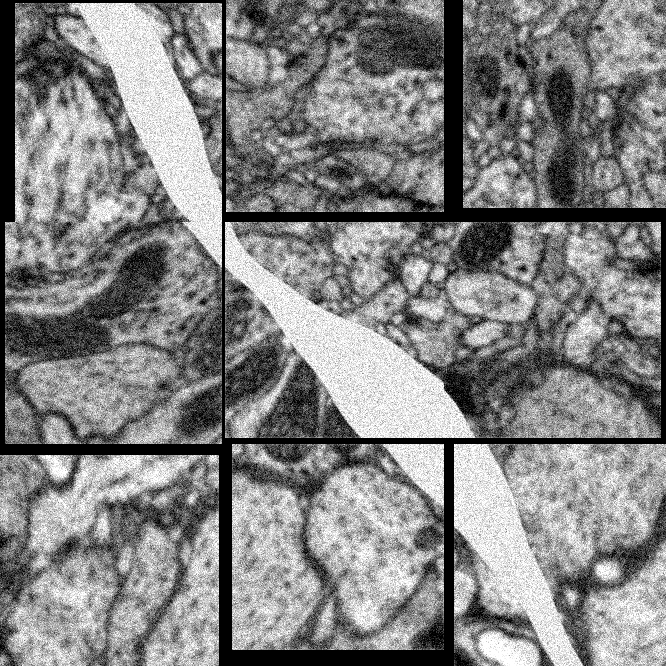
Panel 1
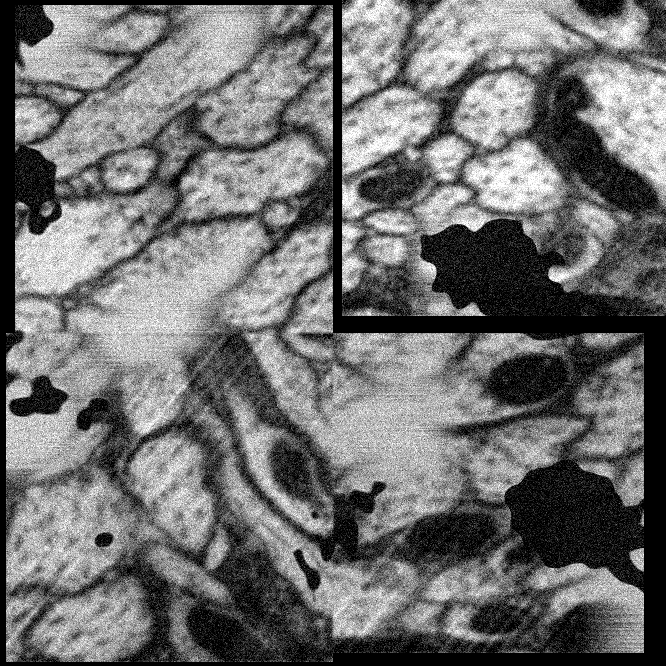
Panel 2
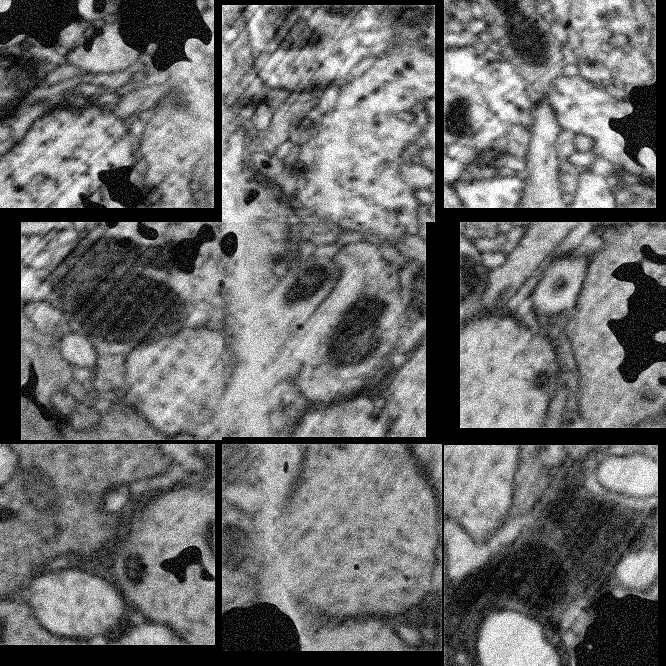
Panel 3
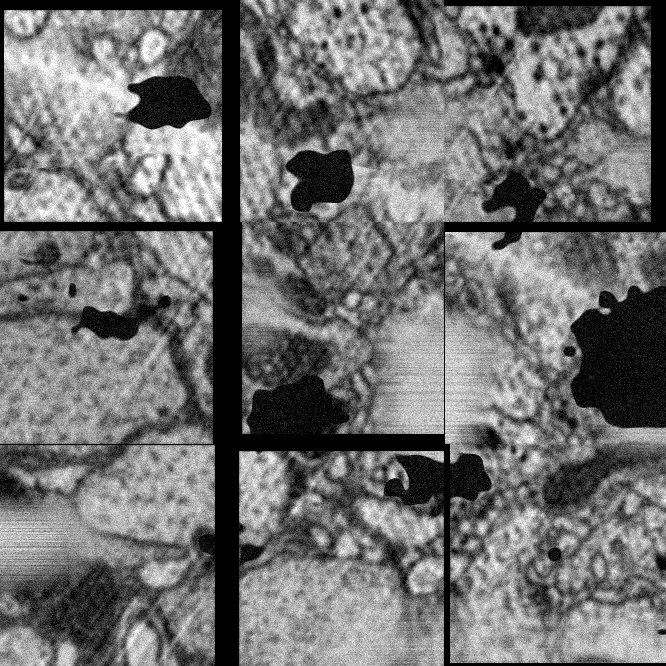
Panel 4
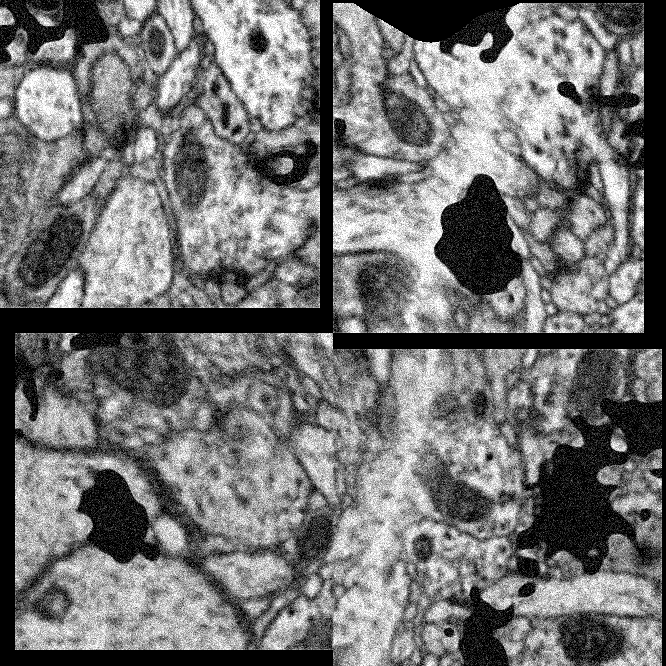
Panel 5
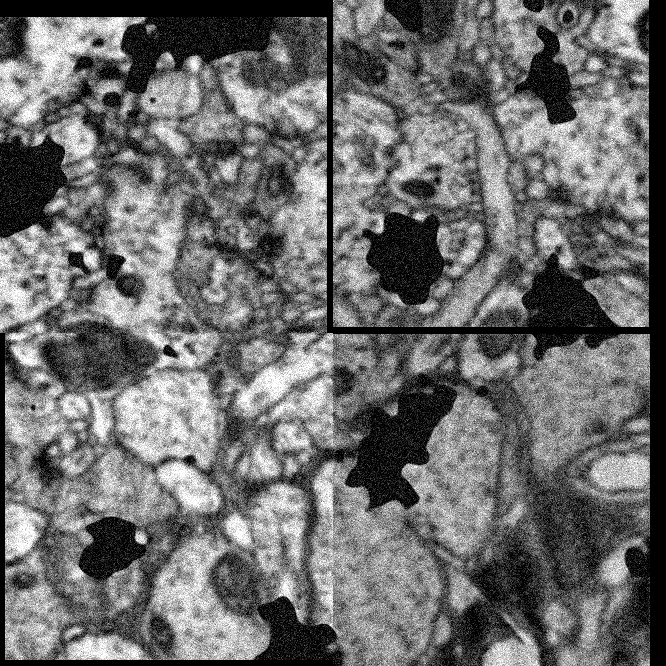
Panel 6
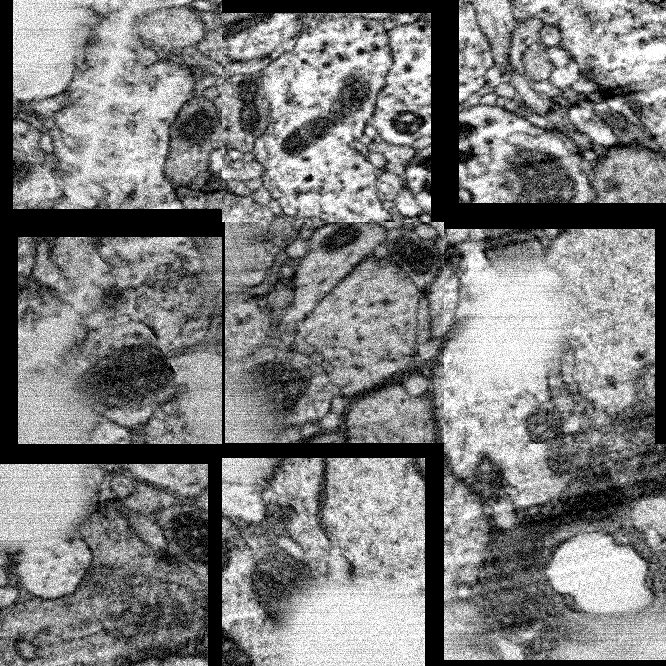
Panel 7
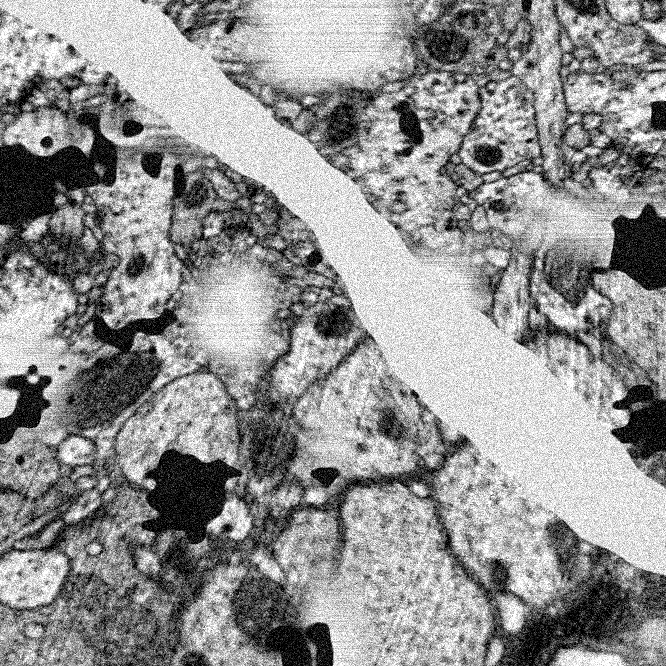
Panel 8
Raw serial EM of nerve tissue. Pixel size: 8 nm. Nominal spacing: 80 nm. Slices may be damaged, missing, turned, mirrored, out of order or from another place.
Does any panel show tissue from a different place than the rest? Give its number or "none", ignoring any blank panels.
2

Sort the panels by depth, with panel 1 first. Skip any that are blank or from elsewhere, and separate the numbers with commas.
1, 4, 3, 6, 8, 7, 5

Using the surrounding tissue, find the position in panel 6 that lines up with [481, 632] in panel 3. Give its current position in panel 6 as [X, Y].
[481, 660]

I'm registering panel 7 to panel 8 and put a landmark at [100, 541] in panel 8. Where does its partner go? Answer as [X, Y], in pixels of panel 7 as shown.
[111, 527]

